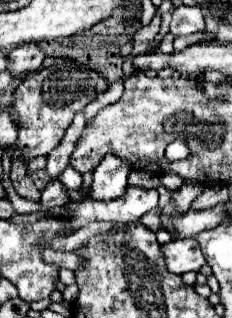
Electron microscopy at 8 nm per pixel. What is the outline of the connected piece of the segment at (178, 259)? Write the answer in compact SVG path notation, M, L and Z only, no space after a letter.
M194 238L170 240L168 244L162 244L160 250L162 250L166 266L172 274L184 274L190 270L196 272L206 264L206 260L200 252L200 246Z

